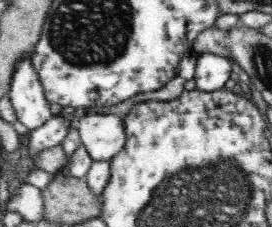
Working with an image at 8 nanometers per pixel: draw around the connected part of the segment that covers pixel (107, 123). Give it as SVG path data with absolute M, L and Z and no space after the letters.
M87 114L79 120L78 129L92 161L110 162L126 143L125 125L113 114Z

